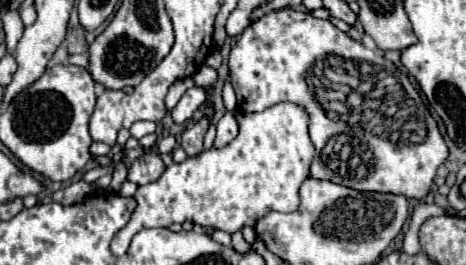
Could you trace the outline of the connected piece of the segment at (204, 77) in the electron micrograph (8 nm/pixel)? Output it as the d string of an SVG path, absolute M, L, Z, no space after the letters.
M202 66L194 76L194 82L206 90L210 90L210 84L216 80L216 70L214 68L208 68L208 66Z

